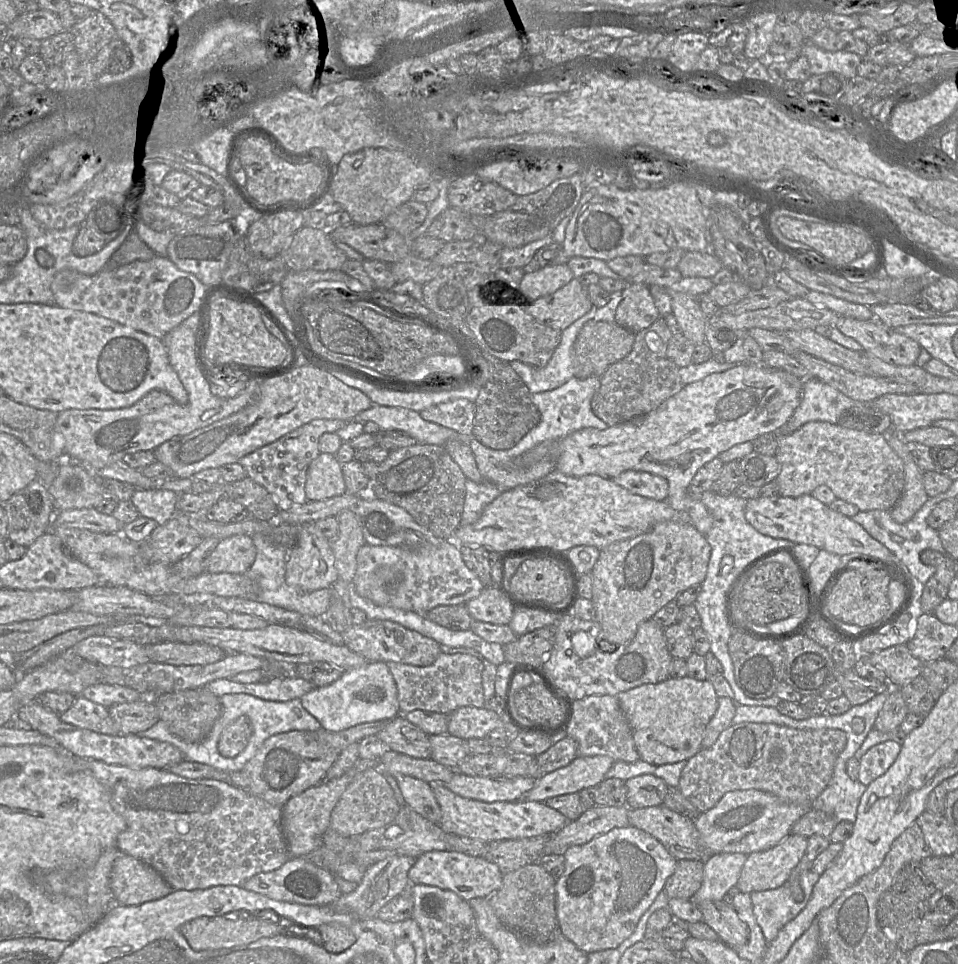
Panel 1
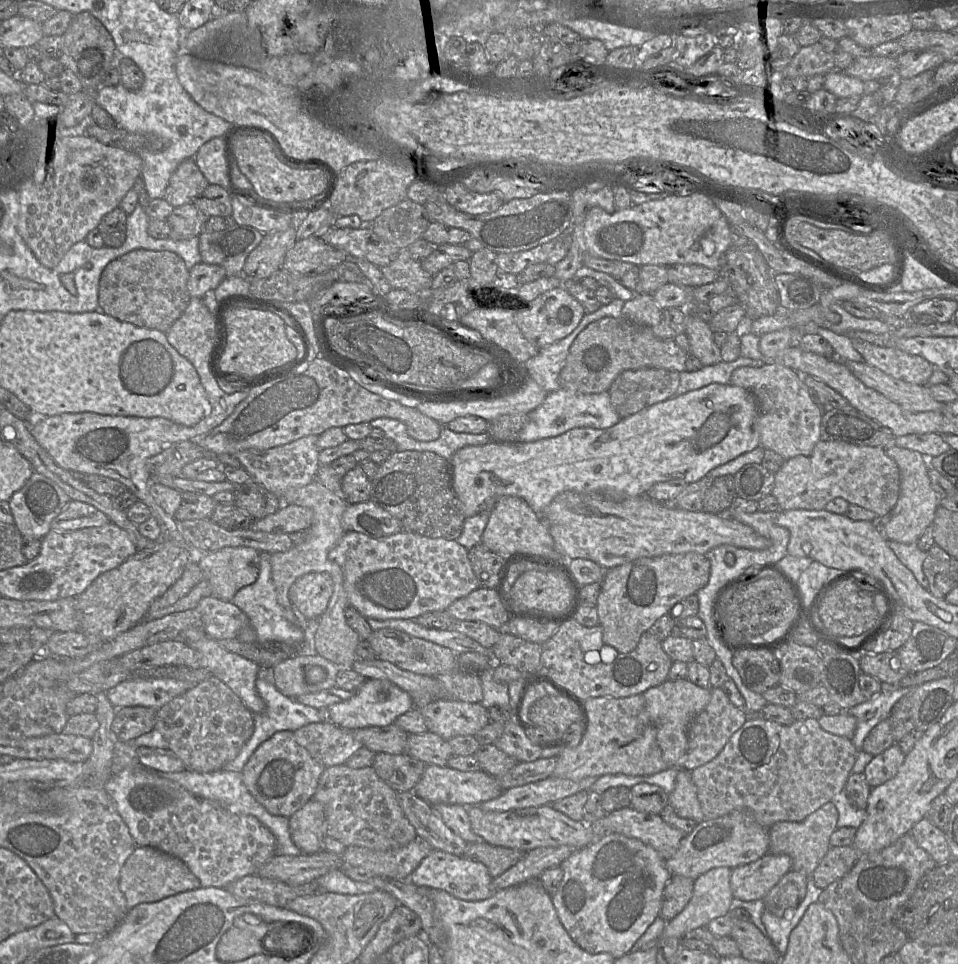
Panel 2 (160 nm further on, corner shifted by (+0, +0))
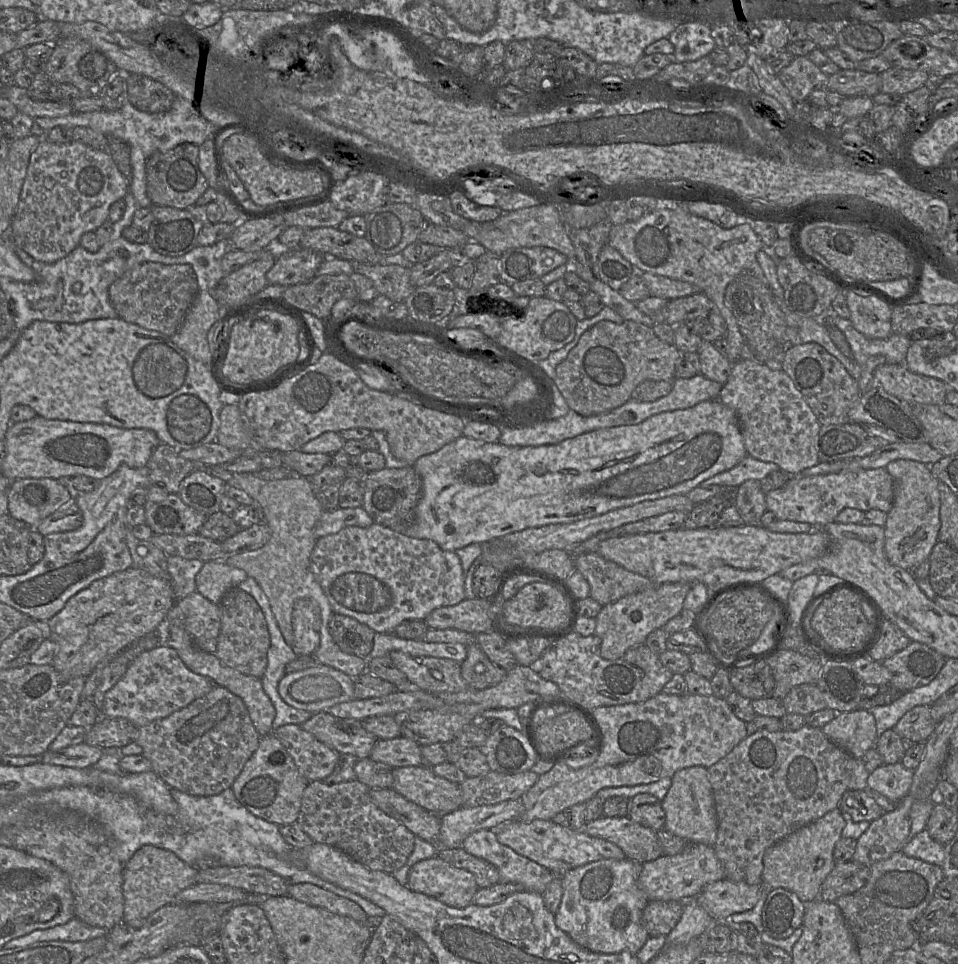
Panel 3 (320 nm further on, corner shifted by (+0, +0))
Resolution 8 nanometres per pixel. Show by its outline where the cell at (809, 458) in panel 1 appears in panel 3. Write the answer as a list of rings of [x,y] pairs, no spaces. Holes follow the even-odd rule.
[[[886,468],[861,469],[815,476],[792,476],[785,485],[766,493],[767,509],[780,520],[792,520],[822,528],[835,521],[845,508],[878,509],[888,513],[894,501],[894,481]]]

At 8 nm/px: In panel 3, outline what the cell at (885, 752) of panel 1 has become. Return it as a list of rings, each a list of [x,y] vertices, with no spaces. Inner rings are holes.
[[[901,761],[882,764],[869,774],[867,783],[890,801],[899,803],[909,794],[913,775],[914,770],[904,767]]]

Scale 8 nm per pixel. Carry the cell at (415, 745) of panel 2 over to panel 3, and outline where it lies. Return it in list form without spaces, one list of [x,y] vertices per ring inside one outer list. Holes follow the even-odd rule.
[[[401,735],[392,739],[378,740],[369,757],[391,768],[423,765],[421,746]]]

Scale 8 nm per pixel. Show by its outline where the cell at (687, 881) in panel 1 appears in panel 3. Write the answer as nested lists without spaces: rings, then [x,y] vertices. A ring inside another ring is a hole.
[[[650,901],[644,908],[641,922],[649,937],[665,935],[678,923],[684,905],[681,901]]]

